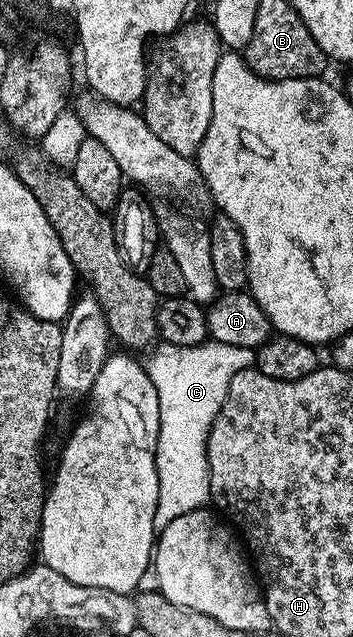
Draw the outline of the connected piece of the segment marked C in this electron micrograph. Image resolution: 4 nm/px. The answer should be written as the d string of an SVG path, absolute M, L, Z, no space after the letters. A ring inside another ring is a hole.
M212 340L197 346L161 344L152 351L147 369L159 396L159 436L157 475L159 504L155 508L155 531L159 532L178 516L202 509L210 501L207 440L219 408L227 396L231 380L240 370L254 365L254 351L219 344Z

